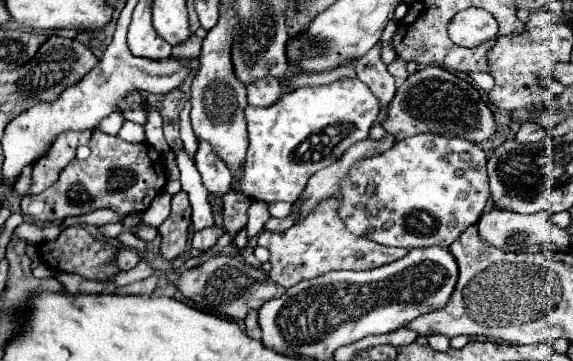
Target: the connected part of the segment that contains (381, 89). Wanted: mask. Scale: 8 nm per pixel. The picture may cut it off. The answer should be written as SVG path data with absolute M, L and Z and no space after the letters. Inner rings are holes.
M376 44L368 54L364 54L364 58L360 58L354 66L358 80L362 80L374 92L384 112L396 94L396 78L386 70L386 64L380 60L380 44Z

